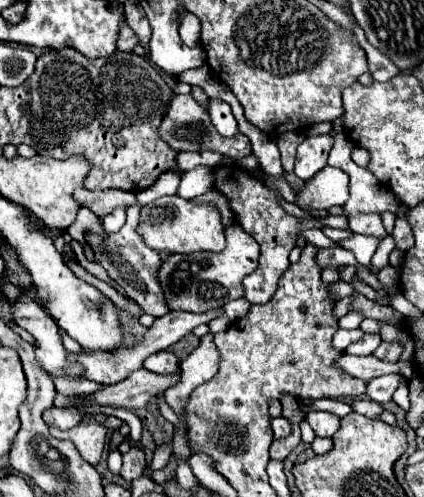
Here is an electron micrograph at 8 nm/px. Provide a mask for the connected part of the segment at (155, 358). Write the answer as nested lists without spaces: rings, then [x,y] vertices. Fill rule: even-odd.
[[[160,350],[144,360],[144,368],[158,374],[172,374],[178,368],[178,360],[170,350]]]

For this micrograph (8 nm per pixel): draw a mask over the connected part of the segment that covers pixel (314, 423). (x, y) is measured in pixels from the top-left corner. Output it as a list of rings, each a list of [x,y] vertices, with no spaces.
[[[310,412],[306,420],[310,422],[316,436],[324,436],[324,438],[332,438],[334,432],[340,428],[340,418],[336,418],[330,412]]]

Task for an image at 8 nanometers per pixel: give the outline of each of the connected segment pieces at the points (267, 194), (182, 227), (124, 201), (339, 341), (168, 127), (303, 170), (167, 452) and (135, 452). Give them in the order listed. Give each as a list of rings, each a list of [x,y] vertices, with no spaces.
[[[234,164],[234,166],[230,166],[230,168],[226,168],[226,166],[216,168],[214,176],[216,176],[216,188],[228,198],[230,208],[232,208],[234,214],[236,214],[236,220],[238,220],[238,222],[242,224],[242,228],[244,228],[246,232],[250,232],[250,234],[254,236],[254,240],[260,244],[260,264],[258,264],[258,268],[256,268],[256,272],[254,272],[252,276],[246,276],[246,278],[244,278],[244,290],[246,290],[244,298],[250,300],[252,304],[266,304],[266,302],[272,300],[272,296],[274,296],[274,292],[276,292],[276,288],[278,288],[280,276],[282,276],[282,274],[288,270],[288,266],[290,266],[288,256],[290,256],[290,252],[292,252],[292,248],[294,248],[294,244],[296,244],[296,238],[298,238],[298,232],[300,232],[300,230],[306,230],[306,228],[322,228],[322,224],[328,224],[330,228],[340,228],[340,230],[352,232],[352,230],[348,228],[348,220],[346,220],[344,216],[326,216],[326,218],[322,218],[322,220],[310,220],[310,218],[308,218],[308,220],[302,220],[302,222],[296,220],[294,216],[286,214],[286,212],[280,208],[276,196],[272,194],[272,190],[268,190],[264,184],[260,184],[248,170],[240,168],[238,164]]]
[[[178,194],[162,196],[152,204],[144,206],[140,212],[140,226],[138,226],[144,242],[152,250],[168,250],[172,254],[190,254],[198,250],[220,252],[226,244],[224,238],[224,222],[222,214],[214,204],[196,204],[192,200],[180,198]]]
[[[83,188],[76,190],[76,196],[82,207],[92,210],[100,217],[112,213],[118,206],[128,208],[136,203],[136,192],[120,189],[91,191]]]
[[[338,330],[334,334],[334,338],[332,338],[332,344],[334,344],[334,348],[338,352],[344,352],[348,344],[352,344],[352,342],[356,342],[360,338],[362,338],[362,330]]]
[[[176,94],[170,102],[170,110],[166,112],[166,116],[162,118],[162,124],[158,128],[158,136],[176,152],[182,150],[212,150],[212,152],[220,152],[226,154],[234,160],[246,158],[252,148],[250,148],[250,140],[244,134],[236,134],[232,138],[224,138],[218,136],[218,130],[214,128],[214,124],[210,122],[210,116],[204,112],[204,108],[198,108],[196,100],[188,94]]]
[[[330,134],[308,136],[298,146],[294,174],[302,180],[310,180],[316,174],[316,170],[322,170],[326,166],[330,148],[332,148],[332,136]]]
[[[170,440],[170,442],[166,442],[166,444],[162,444],[162,446],[156,450],[156,454],[154,454],[152,462],[150,462],[150,470],[164,468],[164,466],[168,464],[170,456],[172,456],[172,440]]]
[[[130,448],[130,452],[126,452],[122,456],[122,470],[120,476],[126,480],[136,480],[144,474],[148,462],[146,462],[146,454],[140,448]]]

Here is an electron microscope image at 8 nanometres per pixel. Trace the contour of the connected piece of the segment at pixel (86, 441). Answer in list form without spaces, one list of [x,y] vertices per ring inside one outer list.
[[[82,422],[78,426],[74,426],[72,430],[56,430],[50,428],[50,434],[58,440],[70,440],[76,450],[80,452],[80,456],[90,462],[92,466],[96,466],[102,458],[102,450],[104,450],[104,442],[106,442],[106,428],[102,424],[96,422]]]

